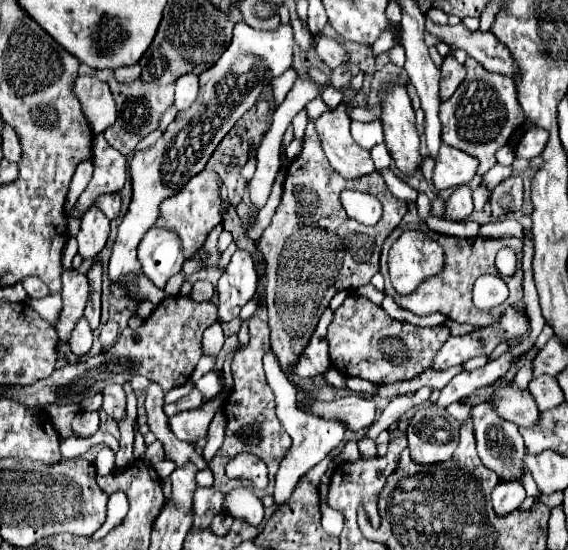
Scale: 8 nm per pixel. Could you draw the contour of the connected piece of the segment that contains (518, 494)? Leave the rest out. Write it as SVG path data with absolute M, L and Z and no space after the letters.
M499 483L493 493L491 493L491 503L493 509L499 517L505 517L507 513L515 511L519 507L519 503L523 503L525 499L525 489L519 483Z

